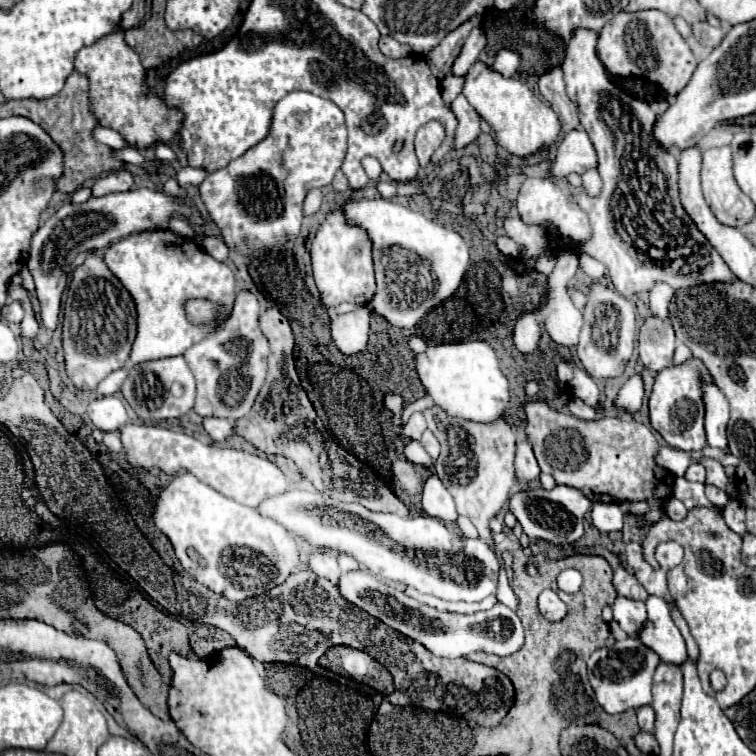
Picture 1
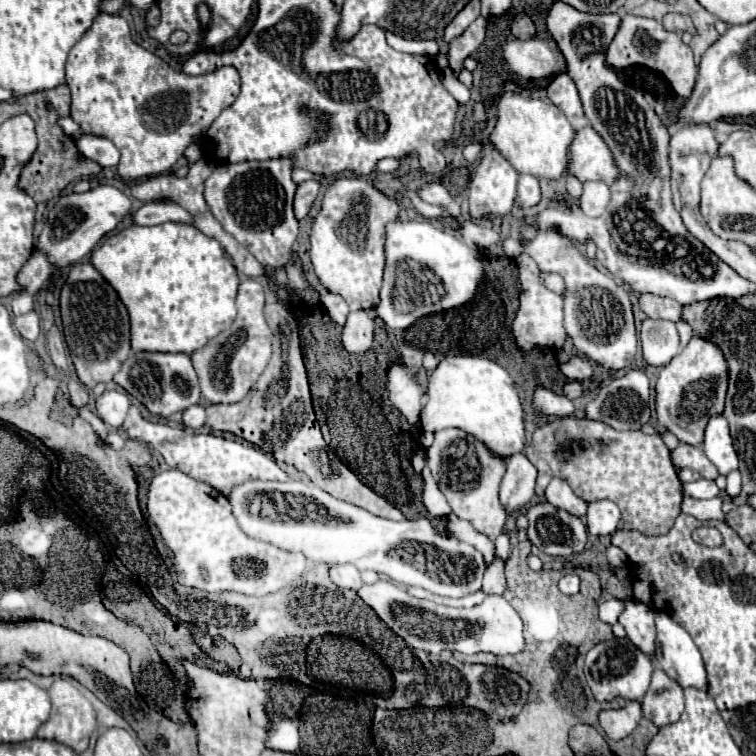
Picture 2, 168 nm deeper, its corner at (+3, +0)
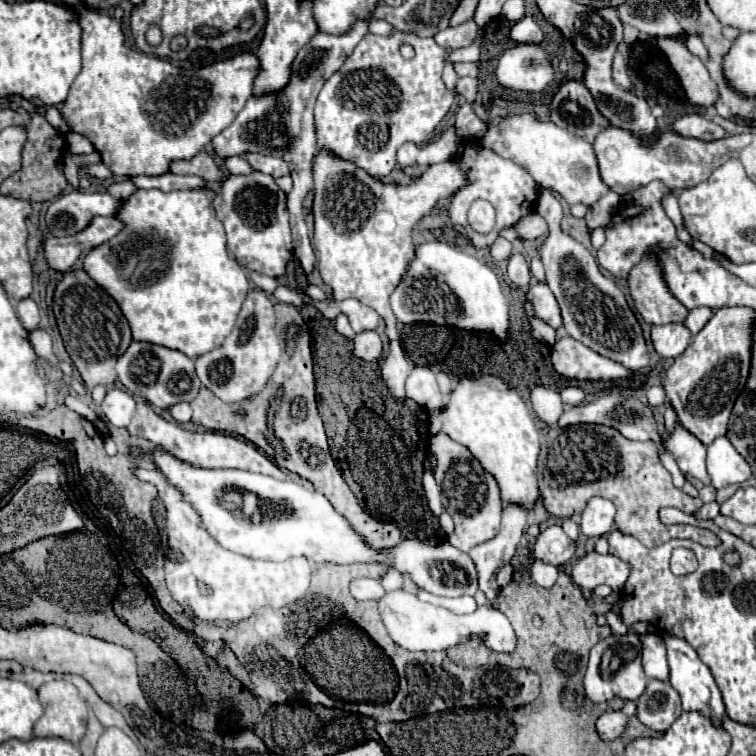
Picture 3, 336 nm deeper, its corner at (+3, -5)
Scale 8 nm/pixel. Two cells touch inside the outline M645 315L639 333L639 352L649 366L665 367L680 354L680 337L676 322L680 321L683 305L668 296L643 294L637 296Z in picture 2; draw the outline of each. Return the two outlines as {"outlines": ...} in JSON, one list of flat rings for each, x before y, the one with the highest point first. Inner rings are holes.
{"outlines":[[[643,294,637,296,638,305,648,318,679,322,683,305,668,296]],[[645,316,639,333,639,352,649,366,665,367,680,354,680,337,676,323]]]}

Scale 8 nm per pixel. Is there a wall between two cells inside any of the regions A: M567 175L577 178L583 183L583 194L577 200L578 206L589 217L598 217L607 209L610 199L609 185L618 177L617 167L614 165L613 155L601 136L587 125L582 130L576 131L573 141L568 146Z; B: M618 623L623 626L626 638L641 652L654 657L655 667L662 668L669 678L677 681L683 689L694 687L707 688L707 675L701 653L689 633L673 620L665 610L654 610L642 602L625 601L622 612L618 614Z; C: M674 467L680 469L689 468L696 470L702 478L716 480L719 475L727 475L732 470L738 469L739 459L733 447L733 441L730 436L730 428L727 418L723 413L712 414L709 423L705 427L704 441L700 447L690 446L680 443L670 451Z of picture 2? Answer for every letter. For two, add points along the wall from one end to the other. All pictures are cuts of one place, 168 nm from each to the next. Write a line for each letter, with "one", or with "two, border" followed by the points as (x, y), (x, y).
A: two, border (583, 183), (586, 180), (600, 180), (608, 185)
B: two, border (656, 610), (654, 612), (655, 648), (653, 655)
C: two, border (701, 446), (703, 453), (720, 474)

